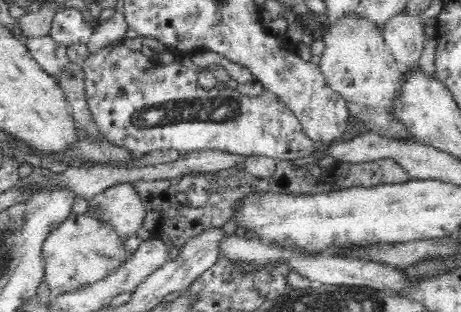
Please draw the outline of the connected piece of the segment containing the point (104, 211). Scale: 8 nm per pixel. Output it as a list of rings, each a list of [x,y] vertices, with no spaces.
[[[131,183],[106,188],[88,202],[86,214],[95,221],[108,224],[119,240],[127,241],[137,230],[143,229],[145,207]]]

